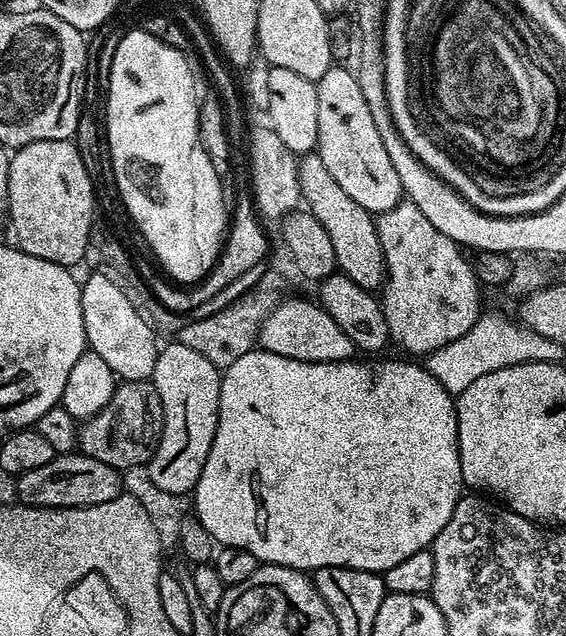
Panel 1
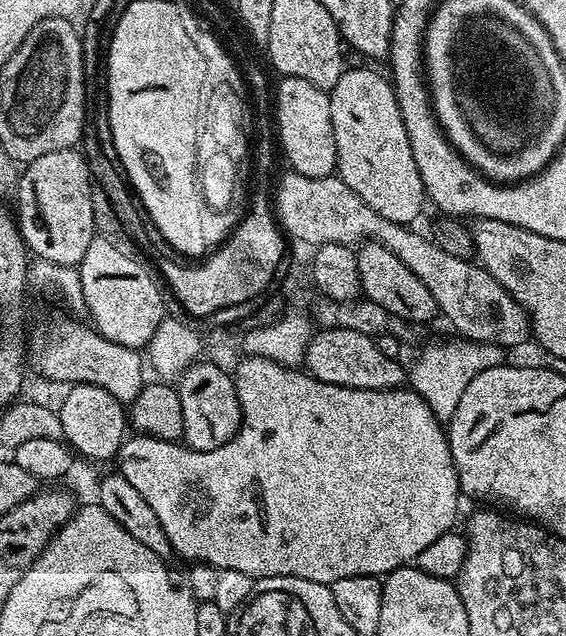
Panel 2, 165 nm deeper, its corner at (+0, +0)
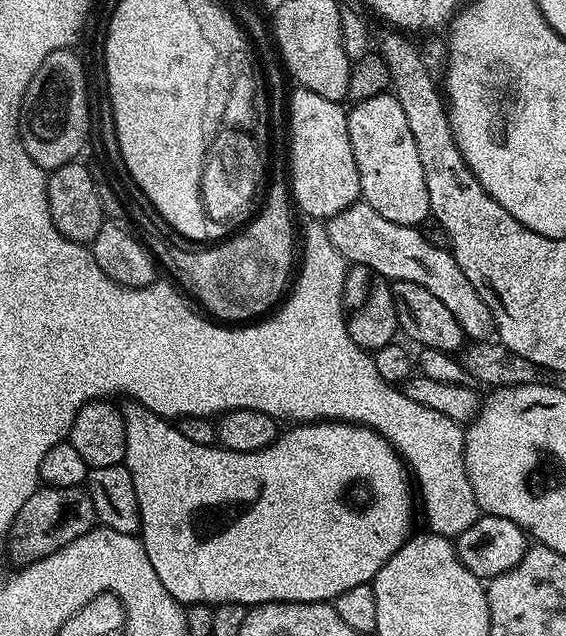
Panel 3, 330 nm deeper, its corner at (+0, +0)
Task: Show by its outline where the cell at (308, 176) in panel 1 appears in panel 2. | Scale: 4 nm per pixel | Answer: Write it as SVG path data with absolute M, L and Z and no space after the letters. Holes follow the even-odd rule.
M375 242L361 243L355 249L355 254L363 299L378 302L378 306L390 310L390 314L411 324L424 326L427 325L427 320L437 319L438 309L434 294L426 290L422 278L418 278L418 274L414 274L414 270L410 270L410 266L402 262L402 258Z

